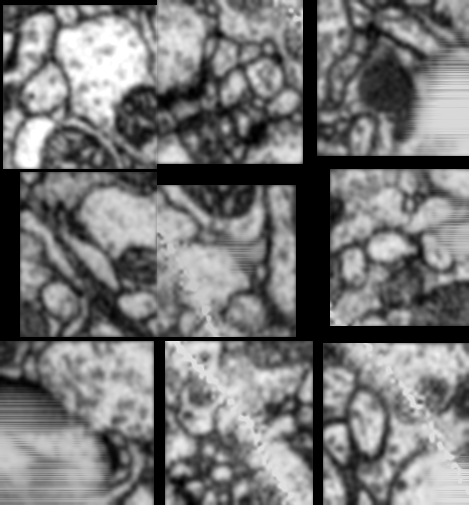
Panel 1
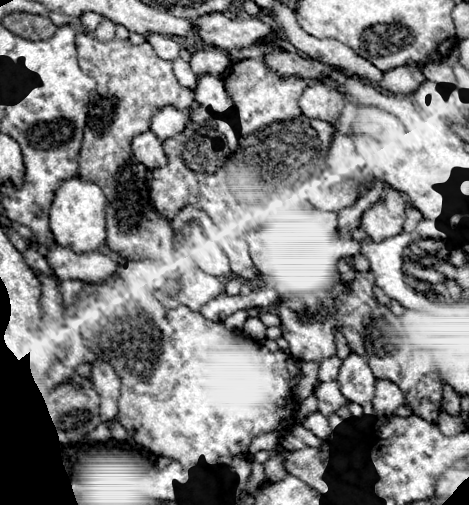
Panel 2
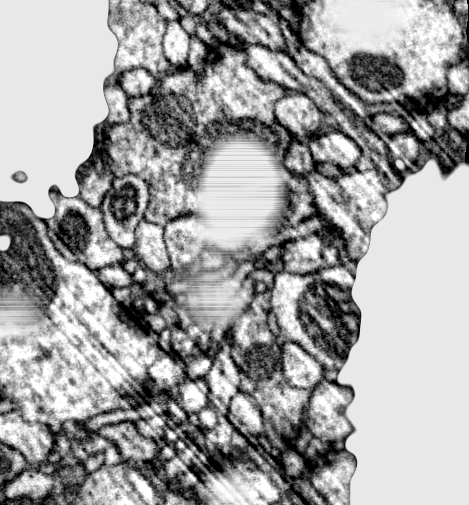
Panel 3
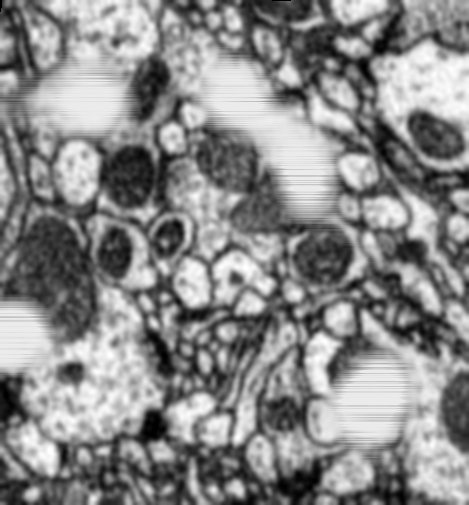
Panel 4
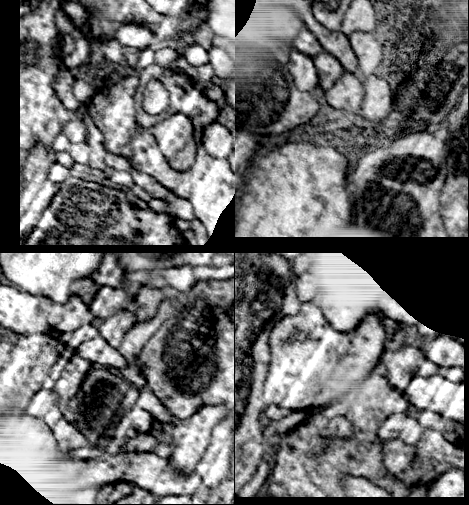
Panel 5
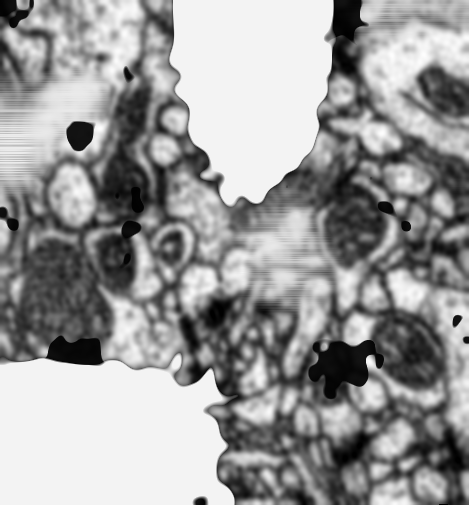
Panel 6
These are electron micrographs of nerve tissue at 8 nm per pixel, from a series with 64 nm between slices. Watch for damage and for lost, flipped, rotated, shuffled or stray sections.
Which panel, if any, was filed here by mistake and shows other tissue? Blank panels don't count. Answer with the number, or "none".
5

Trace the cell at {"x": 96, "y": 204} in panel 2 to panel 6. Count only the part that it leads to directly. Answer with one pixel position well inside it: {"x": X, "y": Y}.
{"x": 73, "y": 197}

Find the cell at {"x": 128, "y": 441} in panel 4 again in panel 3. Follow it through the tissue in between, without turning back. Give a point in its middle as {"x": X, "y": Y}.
{"x": 140, "y": 453}

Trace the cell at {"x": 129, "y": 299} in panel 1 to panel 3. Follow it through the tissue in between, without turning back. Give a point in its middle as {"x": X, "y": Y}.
{"x": 387, "y": 125}

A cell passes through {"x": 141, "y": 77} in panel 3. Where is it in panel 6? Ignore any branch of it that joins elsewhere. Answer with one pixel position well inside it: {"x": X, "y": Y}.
{"x": 178, "y": 121}

